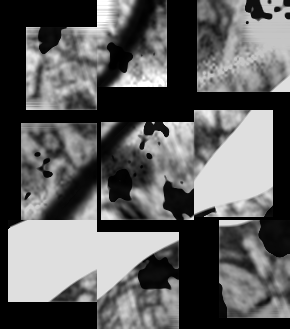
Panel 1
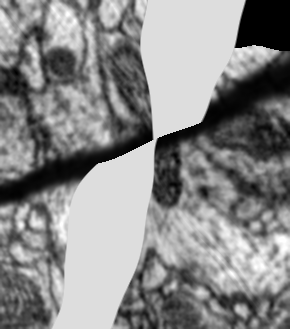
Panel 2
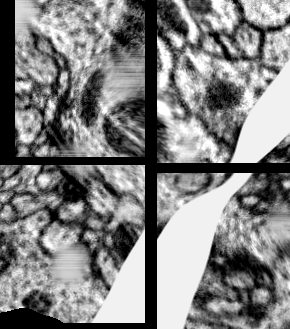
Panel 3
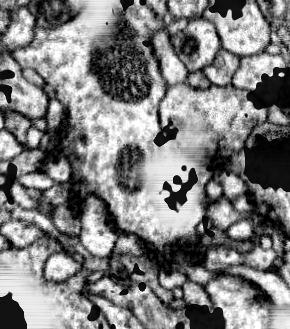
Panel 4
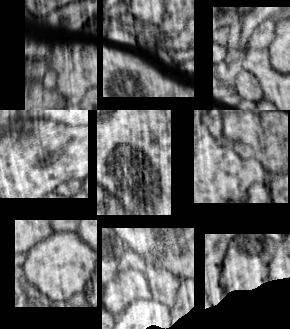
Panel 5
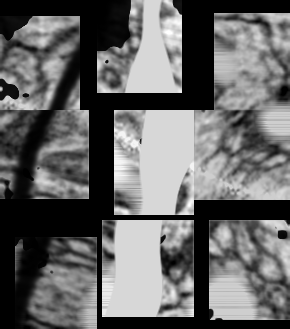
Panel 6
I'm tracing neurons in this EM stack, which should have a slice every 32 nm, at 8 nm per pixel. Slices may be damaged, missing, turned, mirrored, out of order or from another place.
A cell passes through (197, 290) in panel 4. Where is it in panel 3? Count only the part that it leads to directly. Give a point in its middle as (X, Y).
(263, 296)

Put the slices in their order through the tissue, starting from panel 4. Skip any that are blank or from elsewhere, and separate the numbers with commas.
4, 5, 3, 1, 6, 2

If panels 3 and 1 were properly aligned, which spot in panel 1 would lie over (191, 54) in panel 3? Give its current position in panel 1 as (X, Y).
(73, 156)

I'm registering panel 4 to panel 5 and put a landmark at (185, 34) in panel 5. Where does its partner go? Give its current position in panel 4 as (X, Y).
(29, 238)

